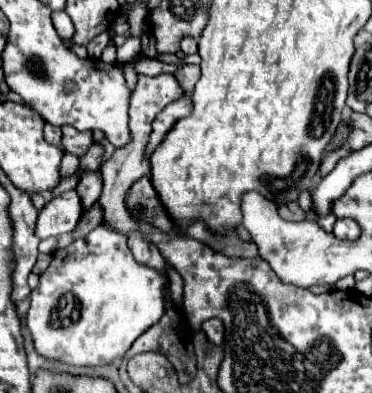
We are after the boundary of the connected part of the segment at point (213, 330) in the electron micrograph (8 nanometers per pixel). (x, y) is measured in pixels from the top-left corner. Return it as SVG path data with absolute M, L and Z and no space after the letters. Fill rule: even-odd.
M215 319L215 323L203 323L203 331L207 333L207 339L209 339L211 343L215 343L215 345L221 345L221 343L223 343L223 333L225 333L225 329L223 329L221 319Z

